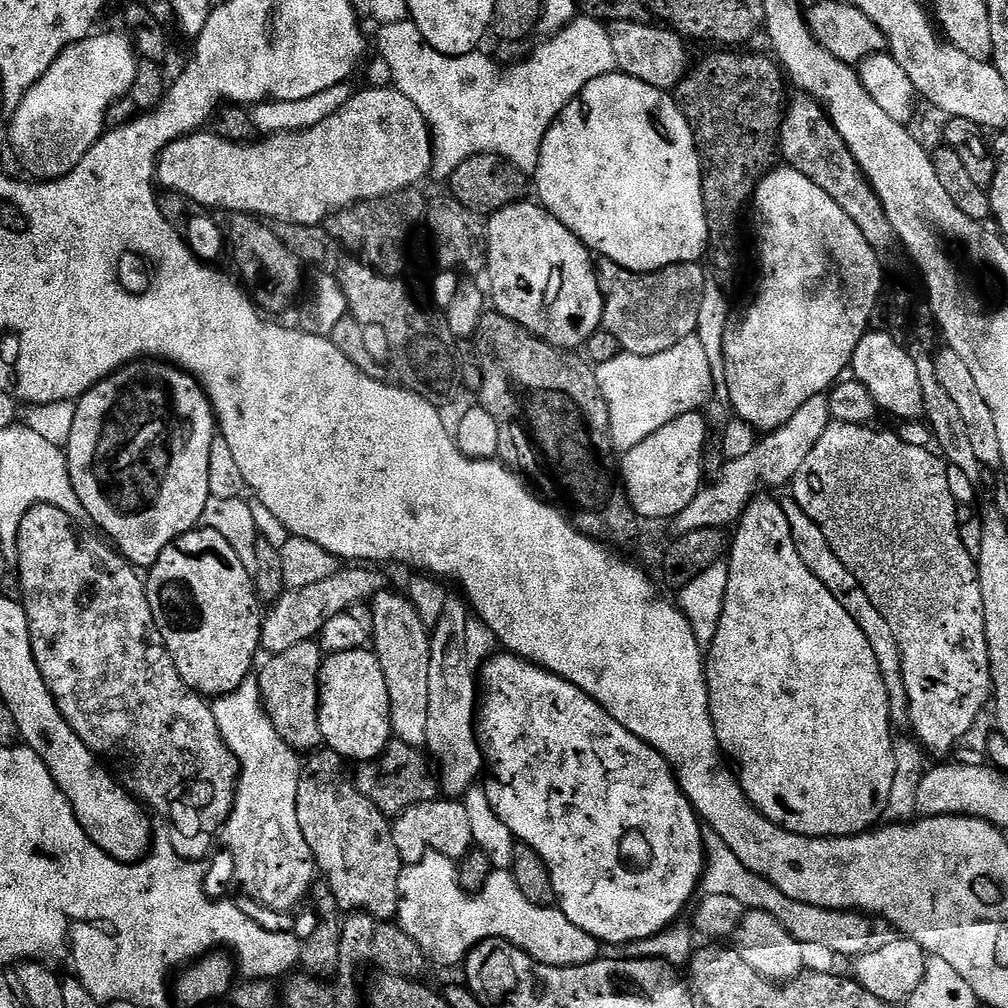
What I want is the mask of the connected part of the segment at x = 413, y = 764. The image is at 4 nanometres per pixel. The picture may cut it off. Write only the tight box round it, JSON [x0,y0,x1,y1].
[354,739,441,818]

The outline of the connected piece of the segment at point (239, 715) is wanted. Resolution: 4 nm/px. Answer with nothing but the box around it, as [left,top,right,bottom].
[212,679,318,905]

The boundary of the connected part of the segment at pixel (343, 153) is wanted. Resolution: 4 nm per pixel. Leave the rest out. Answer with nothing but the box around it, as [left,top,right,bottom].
[154,86,432,226]

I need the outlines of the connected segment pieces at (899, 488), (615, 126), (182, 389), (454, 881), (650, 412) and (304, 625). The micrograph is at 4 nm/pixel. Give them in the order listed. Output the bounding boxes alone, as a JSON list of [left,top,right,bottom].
[[790,423,993,756],[534,70,704,272],[66,358,218,570],[398,852,601,968],[594,338,714,454],[260,566,386,654]]

